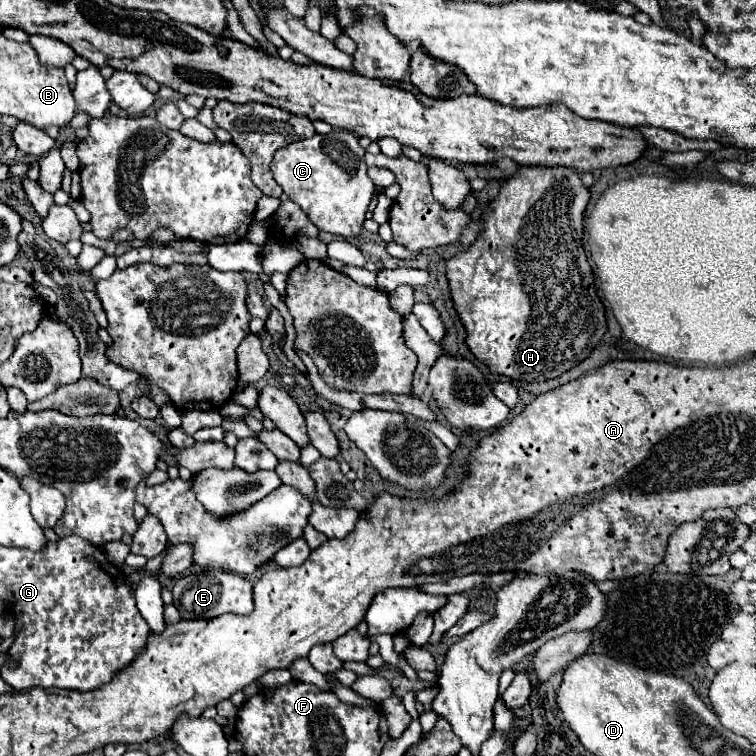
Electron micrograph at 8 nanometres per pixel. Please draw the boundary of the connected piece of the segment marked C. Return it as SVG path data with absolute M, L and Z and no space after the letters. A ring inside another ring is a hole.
M331 130L329 134L315 134L313 138L299 140L275 152L271 170L289 200L295 202L319 230L349 238L357 236L363 228L367 206L375 194L363 156L365 150L353 132Z

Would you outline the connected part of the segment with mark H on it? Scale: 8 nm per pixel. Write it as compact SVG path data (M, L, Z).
M521 166L513 176L509 176L505 180L497 198L489 202L489 212L485 216L485 226L479 232L477 240L467 250L463 250L463 252L455 254L451 260L447 260L445 268L447 268L447 280L449 280L449 294L451 294L455 312L457 312L457 316L459 316L459 320L465 326L465 332L467 332L465 344L469 346L469 350L473 352L473 356L477 360L487 364L487 368L493 374L507 376L507 378L517 380L517 382L545 382L545 380L557 378L563 372L577 366L579 362L583 362L591 354L591 350L597 346L601 336L605 334L605 330L607 330L605 308L603 308L603 304L601 304L601 300L595 292L593 272L591 272L591 266L587 264L587 258L585 258L585 252L583 252L583 212L587 208L589 198L591 198L589 188L583 186L579 172L573 170L573 168Z

